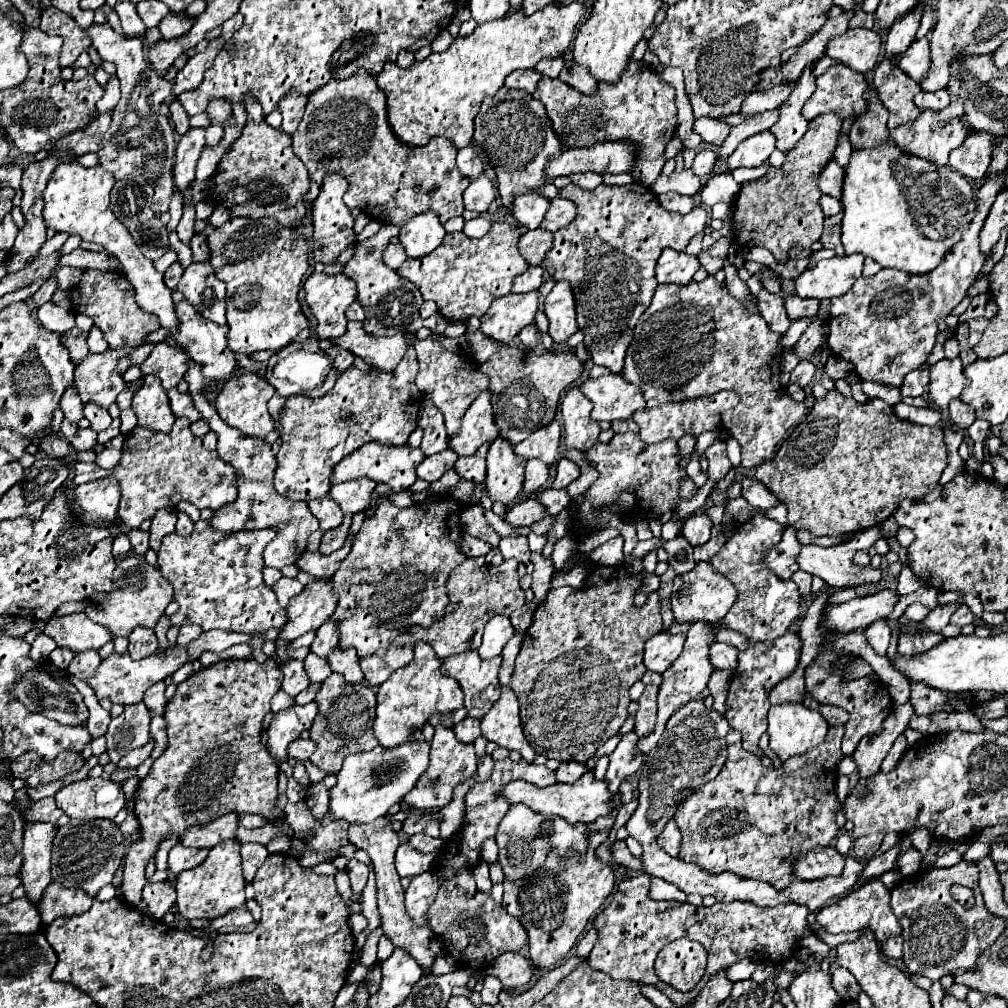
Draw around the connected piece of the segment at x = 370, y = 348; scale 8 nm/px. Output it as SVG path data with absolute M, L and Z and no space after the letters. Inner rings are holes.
M349 321L345 335L331 339L333 345L351 351L355 357L361 357L371 367L379 367L383 371L393 371L413 341L415 335L407 333L397 333L393 337L381 339L365 335L361 321Z

